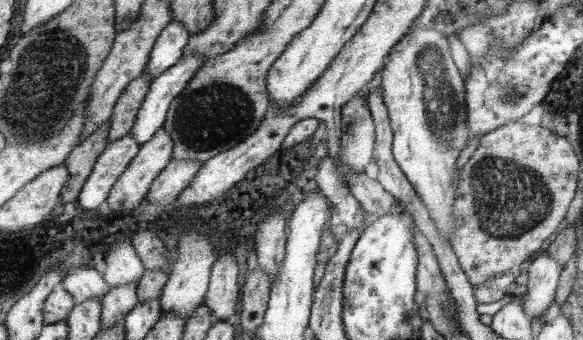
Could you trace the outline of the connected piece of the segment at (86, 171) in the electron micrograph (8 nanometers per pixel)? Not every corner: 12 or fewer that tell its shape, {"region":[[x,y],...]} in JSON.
{"region":[[110,120],[68,156],[70,178],[61,196],[77,200],[94,163],[108,145]]}

